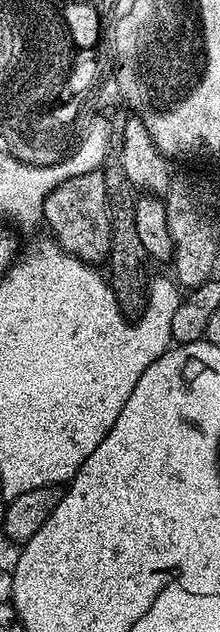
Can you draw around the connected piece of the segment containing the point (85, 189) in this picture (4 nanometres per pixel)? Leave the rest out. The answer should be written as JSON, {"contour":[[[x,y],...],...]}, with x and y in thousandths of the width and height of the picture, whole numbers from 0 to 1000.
{"contour":[[[450,271],[300,282],[200,315],[195,353],[236,366],[232,378],[309,403],[382,418],[455,421],[491,410],[500,396],[500,339],[482,313],[482,288]]]}

